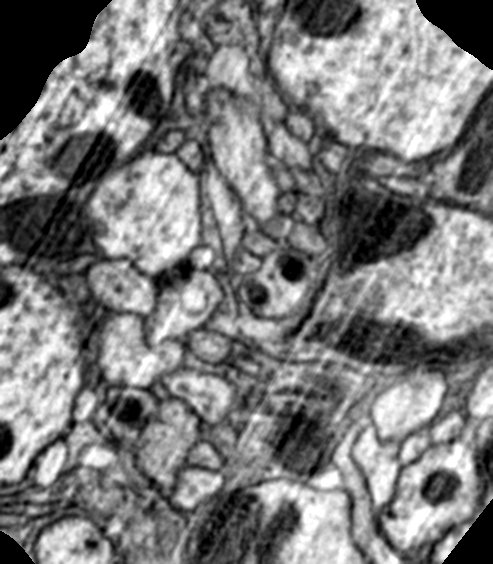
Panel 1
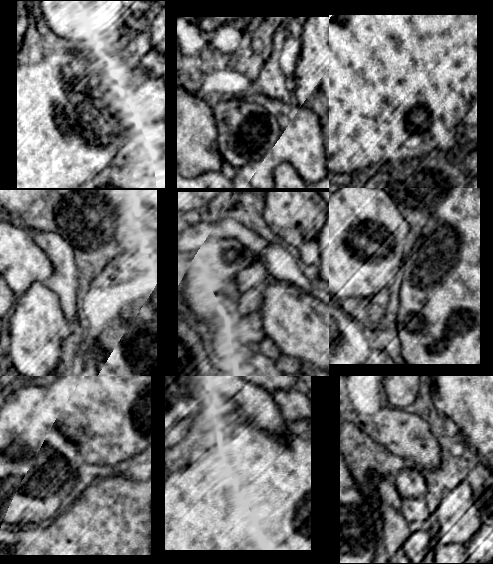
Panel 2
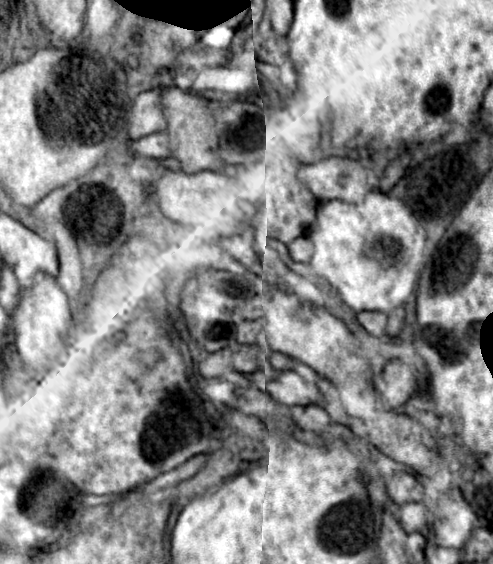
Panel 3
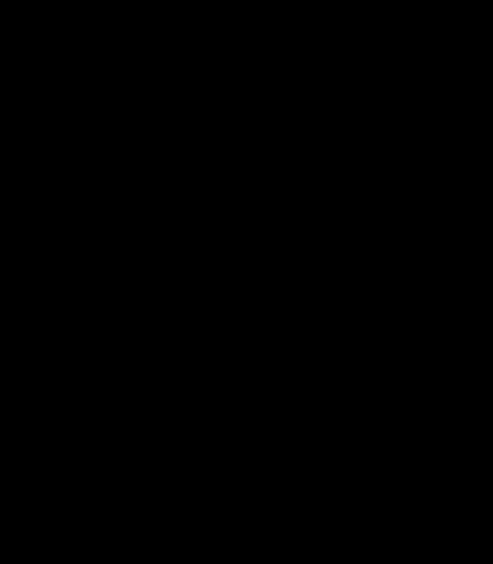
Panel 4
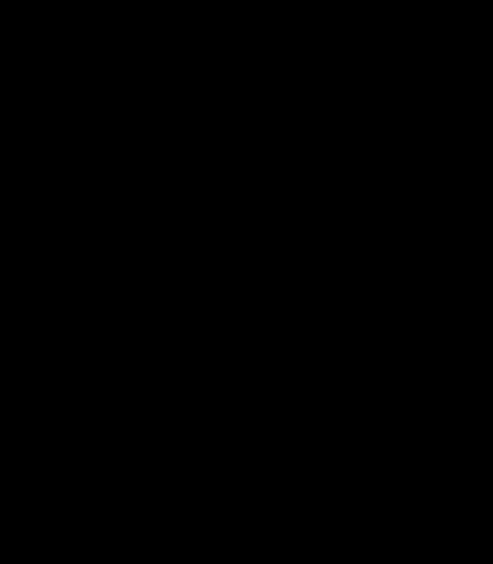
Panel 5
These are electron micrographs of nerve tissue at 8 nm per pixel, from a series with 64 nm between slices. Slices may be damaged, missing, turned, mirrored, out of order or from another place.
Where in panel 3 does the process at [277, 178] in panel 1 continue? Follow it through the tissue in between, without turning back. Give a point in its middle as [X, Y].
[280, 362]

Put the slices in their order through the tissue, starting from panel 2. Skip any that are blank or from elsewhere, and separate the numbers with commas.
2, 3, 1

